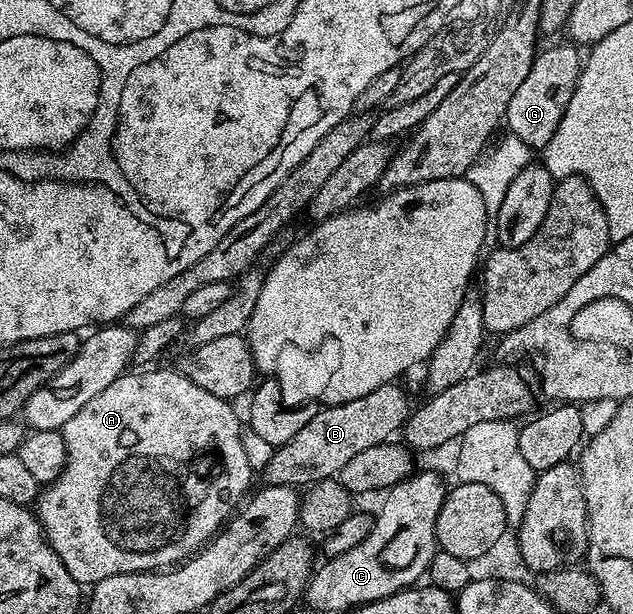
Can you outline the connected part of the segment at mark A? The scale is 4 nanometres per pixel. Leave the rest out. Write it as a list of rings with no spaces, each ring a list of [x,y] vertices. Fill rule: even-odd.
[[[145,368],[137,372],[141,374],[121,374],[115,384],[103,388],[103,392],[95,396],[95,400],[83,404],[83,408],[79,408],[79,412],[75,412],[75,416],[67,420],[65,427],[60,430],[67,444],[67,464],[59,477],[42,489],[35,503],[35,513],[41,522],[41,529],[45,531],[45,539],[55,548],[67,572],[71,572],[71,576],[75,576],[75,580],[82,584],[94,584],[116,574],[160,571],[162,568],[176,567],[197,554],[233,518],[235,511],[250,493],[249,485],[253,482],[255,471],[247,458],[243,418],[233,411],[234,403],[228,398],[211,396],[211,392],[206,392],[199,388],[199,384],[187,380],[187,376],[183,376],[180,369],[153,369],[157,368]]]

